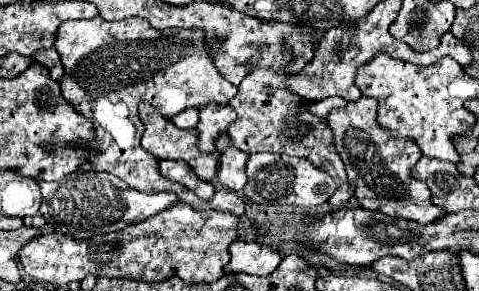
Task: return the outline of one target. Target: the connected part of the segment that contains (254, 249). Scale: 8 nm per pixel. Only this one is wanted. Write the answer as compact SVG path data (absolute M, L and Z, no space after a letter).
M235 241L231 245L231 261L223 273L249 273L249 275L269 275L281 263L281 255L273 251L265 241Z

